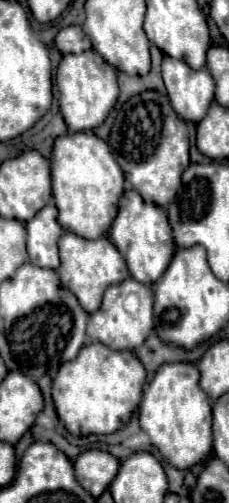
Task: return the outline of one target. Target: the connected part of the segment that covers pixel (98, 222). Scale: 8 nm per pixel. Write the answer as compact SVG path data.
M92 131L68 133L58 137L50 159L52 195L58 208L60 225L80 237L102 237L114 217L116 205L124 193L124 173L112 157L108 143L98 139Z

